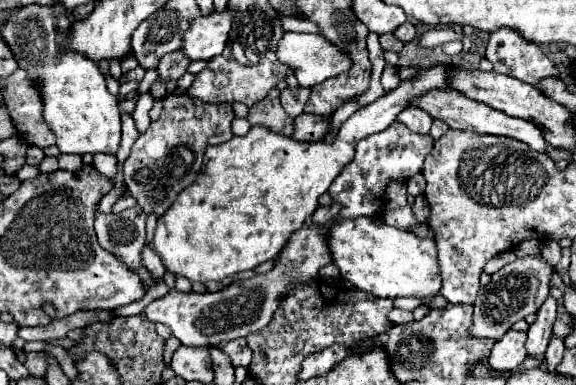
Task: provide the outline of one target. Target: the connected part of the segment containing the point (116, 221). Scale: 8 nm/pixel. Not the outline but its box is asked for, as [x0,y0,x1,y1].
[95,206,153,290]

